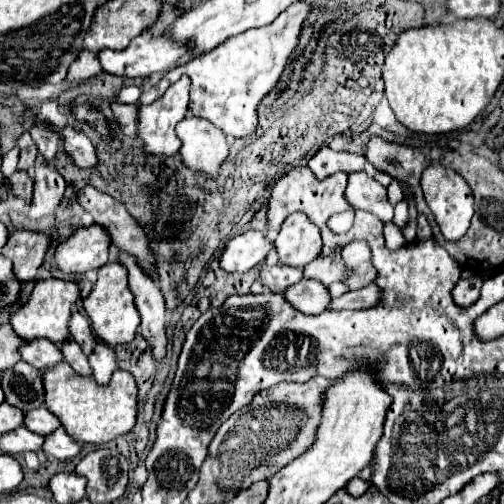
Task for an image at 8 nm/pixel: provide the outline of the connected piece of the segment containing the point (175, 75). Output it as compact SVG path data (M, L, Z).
M294 2L284 10L274 22L268 26L246 30L238 36L228 38L212 52L190 60L182 66L172 68L154 88L142 92L138 104L150 104L166 92L166 80L174 84L182 78L182 74L190 76L190 112L194 116L210 120L214 126L224 130L224 134L232 138L250 136L258 126L256 106L258 102L272 90L276 90L278 76L282 74L286 60L296 48L298 34L302 30L302 22L306 18L306 6Z

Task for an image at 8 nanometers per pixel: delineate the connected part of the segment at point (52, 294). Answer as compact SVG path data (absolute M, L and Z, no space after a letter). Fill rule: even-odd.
M58 278L38 280L32 290L30 300L12 312L10 324L12 324L14 332L24 340L48 338L56 344L66 342L70 338L68 322L70 322L70 316L74 312L74 304L78 298L80 298L80 284L78 282L68 282L68 280L58 280Z

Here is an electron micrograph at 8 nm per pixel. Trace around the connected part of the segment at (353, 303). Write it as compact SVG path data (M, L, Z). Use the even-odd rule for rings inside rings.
M370 284L362 290L352 290L340 298L334 298L330 308L340 310L340 308L350 308L350 310L360 310L360 308L372 308L382 300L382 290L376 284Z

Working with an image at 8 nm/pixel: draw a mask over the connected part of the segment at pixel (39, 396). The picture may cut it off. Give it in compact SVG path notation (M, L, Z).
M18 362L16 366L4 372L2 388L6 402L10 406L20 408L22 412L40 408L44 404L46 390L42 382L42 372L38 372L34 366L26 362Z

